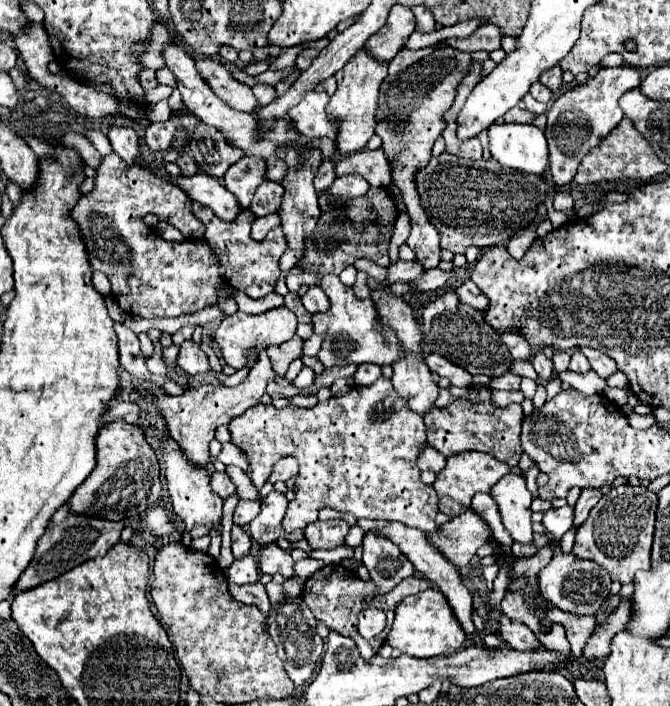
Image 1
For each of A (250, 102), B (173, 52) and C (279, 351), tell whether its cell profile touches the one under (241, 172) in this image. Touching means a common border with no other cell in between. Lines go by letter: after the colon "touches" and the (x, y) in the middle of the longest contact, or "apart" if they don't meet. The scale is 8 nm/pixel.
A: apart
B: touches (261, 159)
C: apart

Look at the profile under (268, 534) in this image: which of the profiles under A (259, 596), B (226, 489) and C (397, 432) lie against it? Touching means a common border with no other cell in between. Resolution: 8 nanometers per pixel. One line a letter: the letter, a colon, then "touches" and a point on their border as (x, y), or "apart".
A: apart
B: apart
C: touches (292, 531)

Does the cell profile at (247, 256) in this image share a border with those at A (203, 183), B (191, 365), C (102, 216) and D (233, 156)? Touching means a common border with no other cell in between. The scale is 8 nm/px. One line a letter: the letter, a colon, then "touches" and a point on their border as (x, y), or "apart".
A: touches (216, 214)
B: apart
C: touches (208, 242)
D: apart

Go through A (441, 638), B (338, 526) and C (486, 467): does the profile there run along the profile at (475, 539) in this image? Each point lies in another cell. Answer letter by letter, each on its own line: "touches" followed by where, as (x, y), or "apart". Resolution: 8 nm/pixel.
A: apart
B: apart
C: touches (460, 513)

